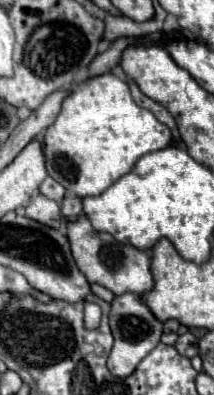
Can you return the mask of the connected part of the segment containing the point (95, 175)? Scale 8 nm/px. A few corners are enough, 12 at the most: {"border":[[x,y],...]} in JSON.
{"border":[[110,72],[74,84],[42,138],[48,174],[102,194],[170,128]]}

